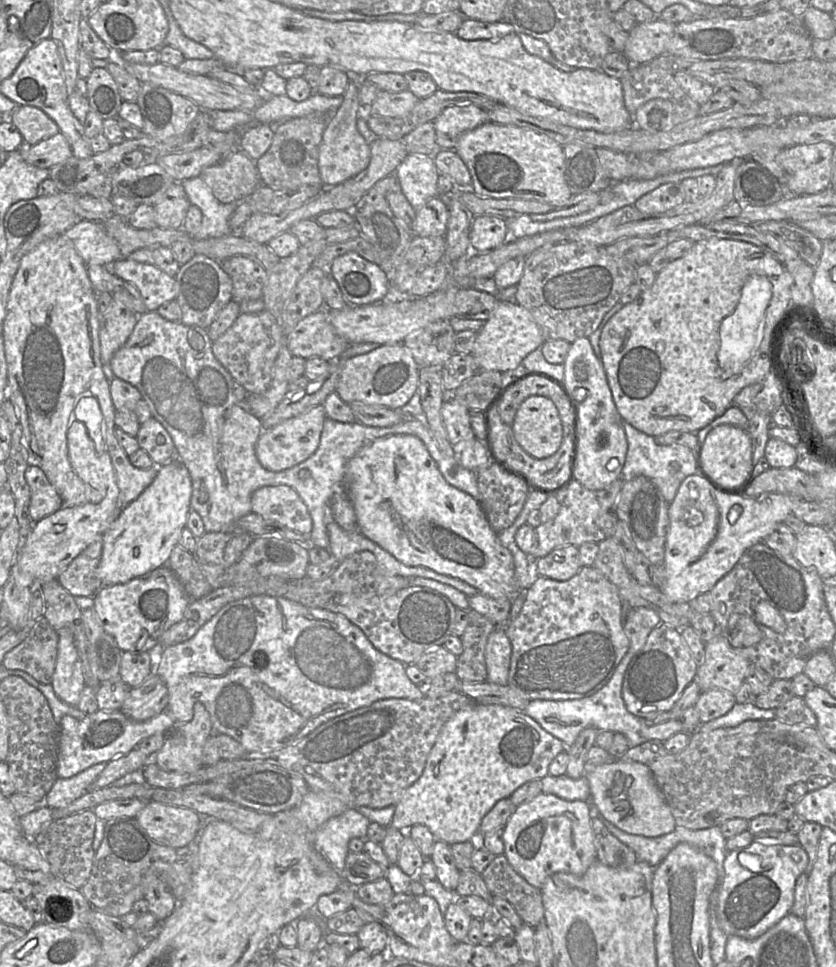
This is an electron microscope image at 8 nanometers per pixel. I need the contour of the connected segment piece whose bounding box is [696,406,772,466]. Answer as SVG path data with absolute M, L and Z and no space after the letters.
M730 406L723 415L714 419L709 425L698 431L696 435L701 446L707 434L718 425L727 424L742 428L750 435L753 464L755 466L764 457L765 447L770 438L768 430L771 421L771 414Z

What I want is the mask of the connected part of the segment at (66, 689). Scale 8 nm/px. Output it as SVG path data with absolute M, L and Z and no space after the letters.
M60 629L58 653L51 685L56 695L71 706L77 707L86 686L83 665L70 630Z

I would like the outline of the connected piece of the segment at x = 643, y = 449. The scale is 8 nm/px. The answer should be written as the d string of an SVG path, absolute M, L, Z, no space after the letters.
M623 421L628 450L625 463L622 468L621 479L630 480L636 476L644 476L651 480L660 490L665 501L669 504L675 498L681 482L688 476L699 473L699 464L694 451L688 447L672 444L661 445L656 442L656 438L647 435L630 424Z

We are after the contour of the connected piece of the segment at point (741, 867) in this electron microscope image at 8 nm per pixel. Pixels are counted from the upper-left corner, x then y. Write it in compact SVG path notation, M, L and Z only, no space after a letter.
M752 842L749 846L728 851L724 860L724 873L717 889L717 918L728 936L753 940L763 935L791 912L798 877L808 867L808 854L800 845L776 845Z

